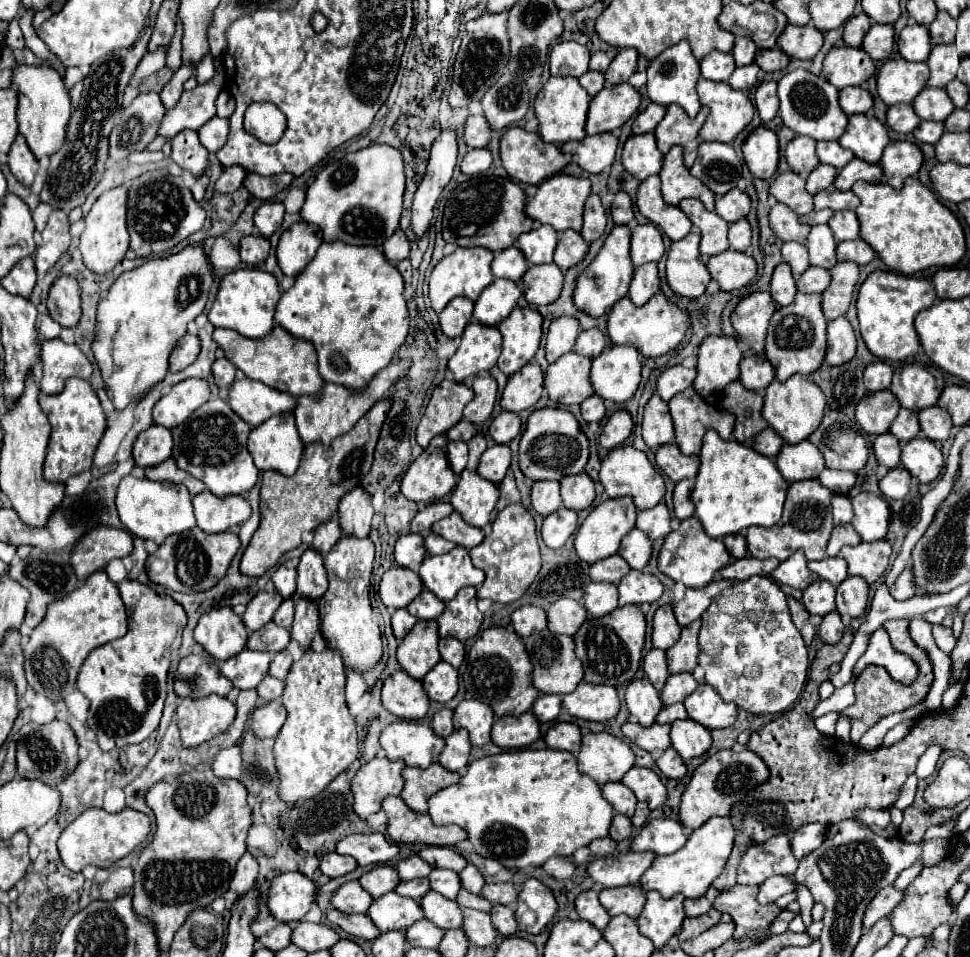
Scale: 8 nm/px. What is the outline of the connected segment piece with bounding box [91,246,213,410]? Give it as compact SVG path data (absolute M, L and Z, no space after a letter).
M187 246L185 250L169 258L155 258L141 264L135 270L123 272L117 278L117 282L109 288L107 296L97 306L97 326L91 350L101 368L115 410L125 410L131 404L131 400L141 398L149 388L153 388L165 378L169 370L169 354L175 342L187 332L187 324L203 312L211 284L213 272L207 262L207 256L203 254L203 248Z

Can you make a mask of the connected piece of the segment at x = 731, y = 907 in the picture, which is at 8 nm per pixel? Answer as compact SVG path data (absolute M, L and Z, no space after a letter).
M739 886L721 890L717 900L713 900L713 908L719 912L731 914L735 928L733 938L745 938L759 934L769 928L769 924L775 920L775 916L781 912L775 904L761 906L757 900L757 886Z

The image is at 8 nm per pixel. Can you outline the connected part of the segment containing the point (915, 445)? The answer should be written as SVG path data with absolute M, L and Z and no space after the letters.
M919 434L917 438L909 440L903 446L901 462L911 472L911 476L915 476L923 484L929 484L929 482L937 480L937 476L941 474L943 454L941 454L939 446L933 444L933 440Z

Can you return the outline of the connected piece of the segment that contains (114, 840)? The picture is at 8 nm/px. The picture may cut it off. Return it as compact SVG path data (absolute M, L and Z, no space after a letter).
M125 808L123 812L117 814L109 814L105 810L85 810L77 820L73 820L59 836L57 840L57 850L61 856L61 862L73 870L73 872L81 872L85 866L95 864L99 868L111 868L119 858L127 856L133 848L137 848L149 834L151 824L147 814Z

